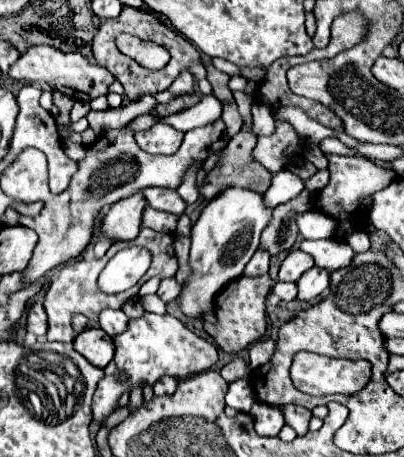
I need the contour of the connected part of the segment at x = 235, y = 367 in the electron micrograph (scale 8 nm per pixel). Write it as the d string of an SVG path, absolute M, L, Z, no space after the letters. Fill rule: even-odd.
M239 356L231 358L231 362L221 368L221 376L223 376L227 382L235 382L235 380L239 380L239 378L245 378L247 374L249 374L249 364L247 364L243 358L239 358Z

